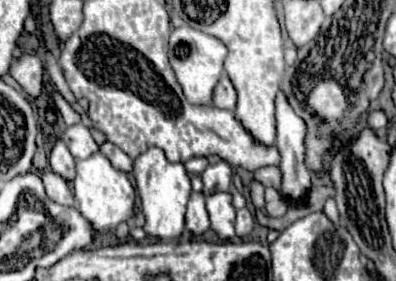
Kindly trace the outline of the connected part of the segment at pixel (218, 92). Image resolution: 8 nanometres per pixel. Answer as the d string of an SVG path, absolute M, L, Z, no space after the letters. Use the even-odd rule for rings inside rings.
M226 73L222 75L220 83L216 85L214 89L214 107L218 109L228 109L228 111L234 111L234 105L238 101L238 95L236 95L236 89L230 81L230 77L226 77Z

